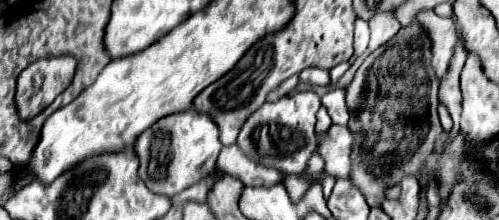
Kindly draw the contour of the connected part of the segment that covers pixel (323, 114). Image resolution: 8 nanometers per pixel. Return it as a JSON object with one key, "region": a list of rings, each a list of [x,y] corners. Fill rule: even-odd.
{"region":[[[323,106],[317,112],[317,122],[315,125],[315,131],[317,134],[326,133],[331,126],[331,118],[329,114],[327,114],[326,108]]]}

